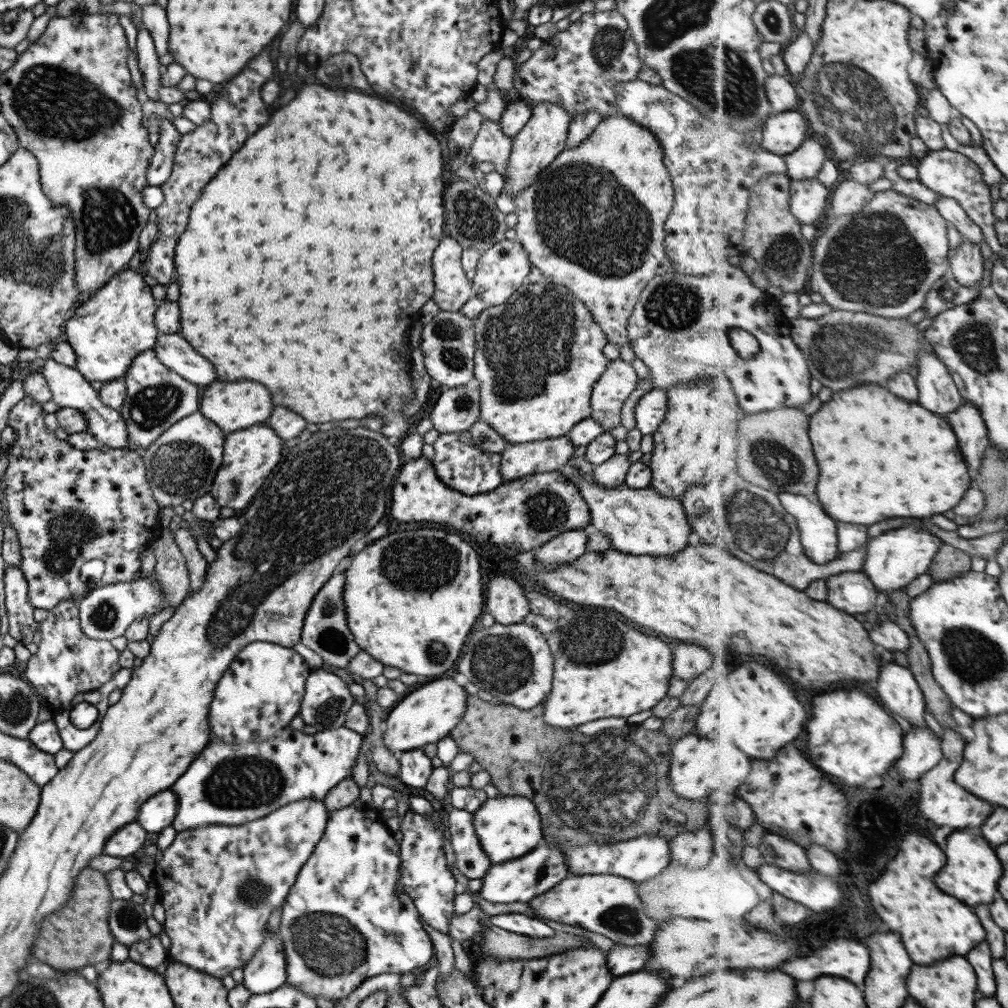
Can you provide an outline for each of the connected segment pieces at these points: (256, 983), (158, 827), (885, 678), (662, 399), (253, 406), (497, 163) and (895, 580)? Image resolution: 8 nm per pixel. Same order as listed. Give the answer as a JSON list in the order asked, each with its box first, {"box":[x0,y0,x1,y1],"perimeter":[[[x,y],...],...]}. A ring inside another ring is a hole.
[{"box":[243,931,287,995],"perimeter":[[[264,931],[263,943],[243,966],[243,985],[252,995],[272,992],[287,982],[286,955],[280,934]]]},{"box":[136,790,179,833],"perimeter":[[[166,790],[151,796],[138,812],[136,822],[146,832],[159,833],[173,824],[178,811],[179,800],[172,790]]]},{"box":[877,662,927,727],"perimeter":[[[895,662],[883,666],[882,676],[877,684],[882,702],[892,711],[900,714],[912,725],[927,727],[927,696],[911,667]]]},{"box":[634,388,667,435],"perimeter":[[[653,388],[641,396],[640,401],[636,404],[634,410],[635,428],[643,435],[653,434],[664,420],[667,411],[667,391]]]},{"box":[199,380,274,435],"perimeter":[[[242,380],[242,382],[214,382],[206,390],[202,388],[201,400],[199,412],[216,423],[226,435],[264,424],[264,420],[272,414],[272,408],[274,408],[274,402],[272,402],[272,396],[270,396],[268,388],[264,388],[262,384],[256,384],[256,382],[248,382],[248,380]]]},{"box":[464,121,513,177],"perimeter":[[[484,121],[472,146],[464,154],[475,165],[481,162],[492,162],[496,172],[503,177],[507,172],[513,138],[509,137],[499,122]]]},{"box":[865,526,944,599],"perimeter":[[[906,526],[894,532],[888,532],[884,536],[878,536],[870,540],[868,545],[868,560],[865,570],[882,592],[884,599],[886,594],[907,590],[923,574],[928,573],[928,568],[934,564],[934,558],[938,556],[940,548],[944,546],[941,536],[936,536],[932,530],[924,526]]]}]

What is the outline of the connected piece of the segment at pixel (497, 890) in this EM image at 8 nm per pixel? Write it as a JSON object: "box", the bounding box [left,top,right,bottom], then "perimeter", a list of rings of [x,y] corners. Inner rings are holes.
{"box":[479,844,568,903],"perimeter":[[[544,844],[532,850],[528,856],[522,856],[520,860],[510,860],[508,864],[491,866],[482,878],[483,883],[479,894],[490,903],[528,902],[534,896],[540,896],[546,890],[554,888],[566,876],[568,876],[568,864],[560,848]]]}

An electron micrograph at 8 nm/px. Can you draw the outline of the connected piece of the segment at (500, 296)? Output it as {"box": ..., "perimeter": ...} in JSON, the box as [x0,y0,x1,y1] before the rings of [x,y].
{"box":[471,239,530,306],"perimeter":[[[504,239],[493,244],[482,252],[479,258],[476,275],[471,282],[474,296],[480,297],[488,306],[504,304],[521,285],[526,283],[530,266],[527,252],[518,240]]]}

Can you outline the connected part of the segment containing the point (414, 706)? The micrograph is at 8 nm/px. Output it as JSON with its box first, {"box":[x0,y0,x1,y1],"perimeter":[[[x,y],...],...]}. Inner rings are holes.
{"box":[382,673,467,752],"perimeter":[[[453,673],[450,678],[442,678],[442,680],[434,680],[422,688],[412,688],[401,698],[402,702],[391,710],[385,712],[386,732],[383,734],[382,740],[385,748],[390,752],[408,752],[416,749],[423,749],[426,744],[438,742],[444,737],[449,736],[449,732],[460,722],[467,709],[467,692],[460,684],[453,679]]]}

